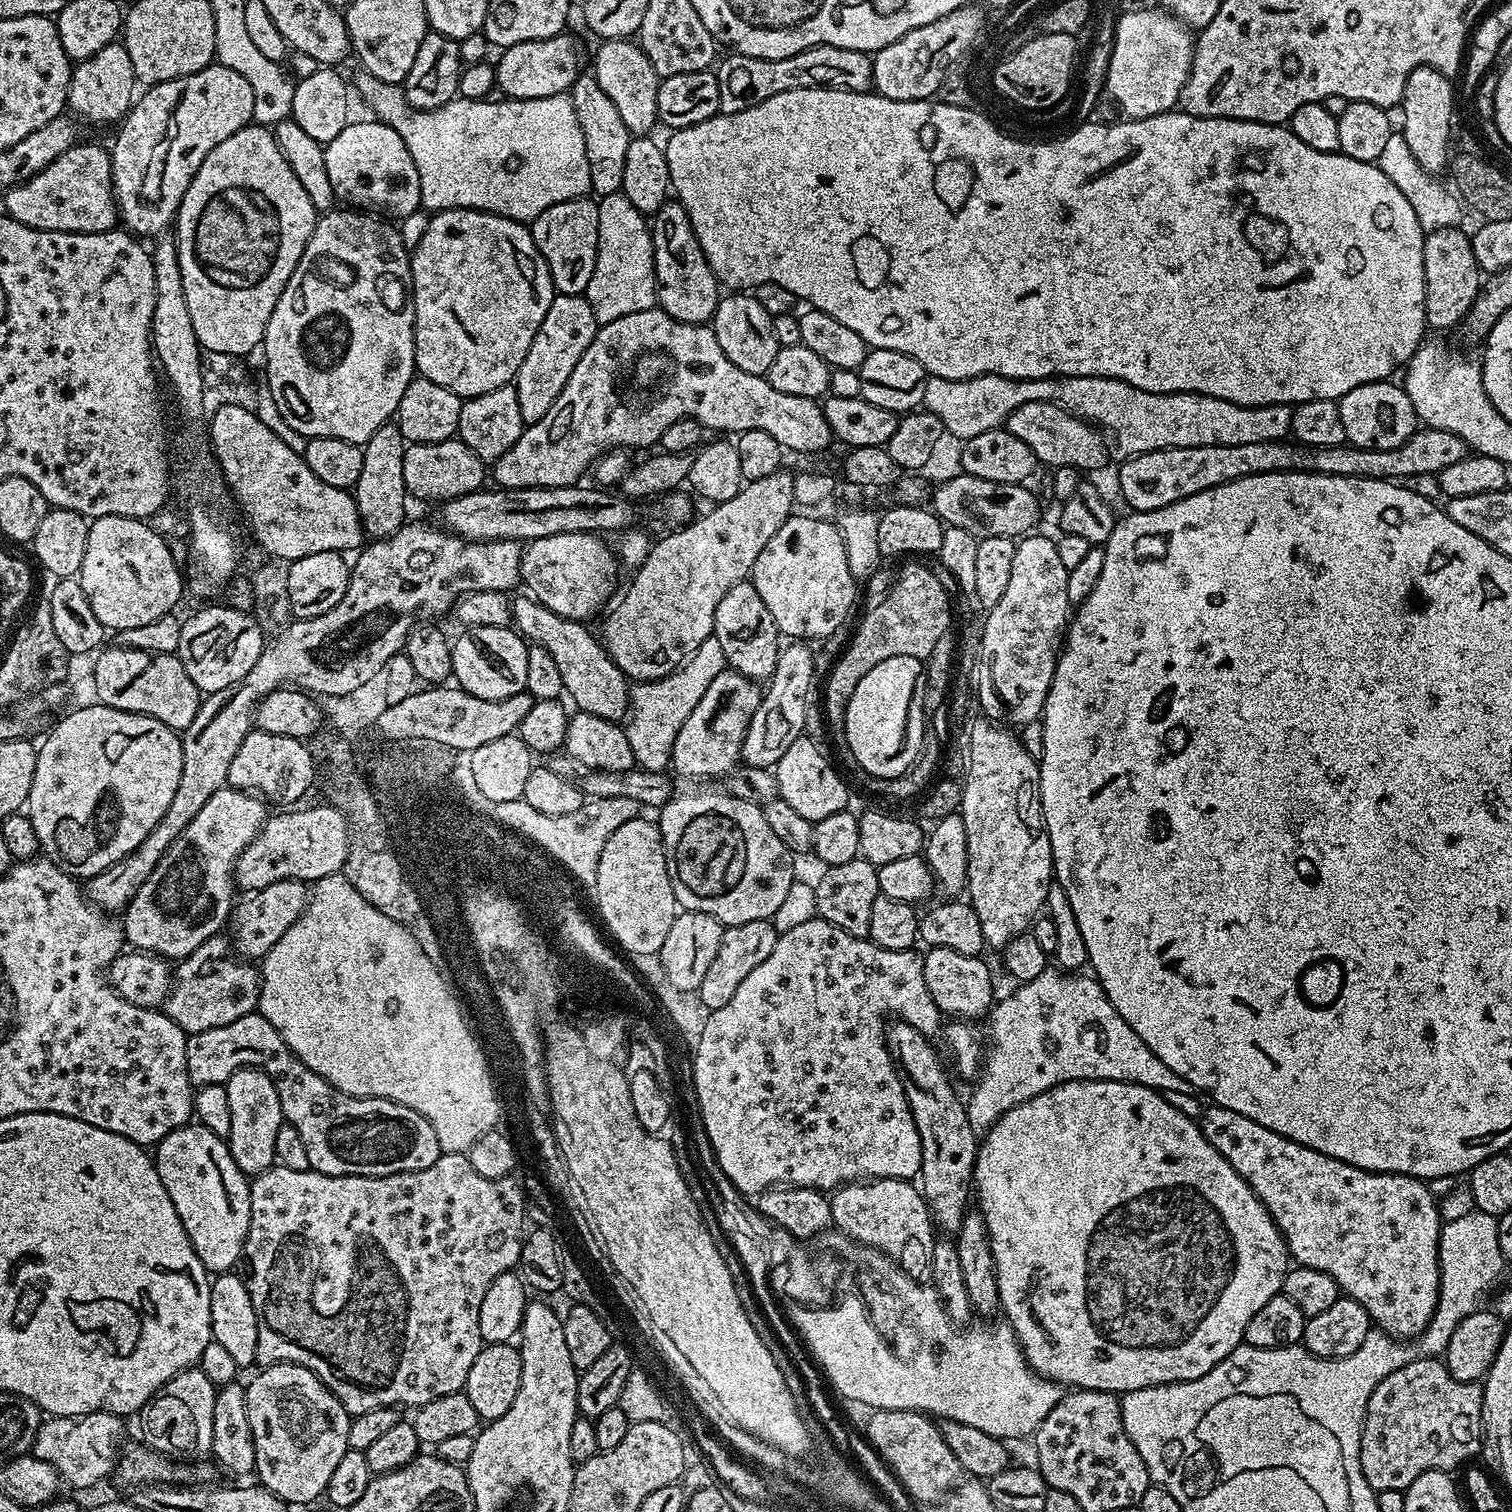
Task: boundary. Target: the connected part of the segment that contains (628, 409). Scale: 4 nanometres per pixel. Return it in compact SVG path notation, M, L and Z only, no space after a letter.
M657 306L650 310L642 310L638 314L626 314L626 318L618 318L618 322L599 325L595 338L590 342L590 346L586 346L586 354L582 354L582 358L578 358L578 366L574 366L574 374L570 374L566 386L562 386L562 394L558 394L554 406L550 406L550 410L546 410L546 415L538 418L538 422L525 427L518 442L514 442L514 446L510 446L510 450L506 450L506 454L502 454L502 458L494 461L490 472L491 475L492 472L496 475L497 481L495 483L502 488L566 488L575 485L579 481L576 479L583 472L585 475L605 452L610 452L614 448L633 450L632 448L648 448L651 444L653 446L659 445L662 434L666 434L666 426L670 426L682 418L696 420L705 430L712 431L713 428L716 431L713 433L716 434L739 434L746 430L766 430L766 434L770 434L770 438L774 438L774 442L778 442L781 449L788 451L789 448L792 452L820 452L834 440L830 426L824 417L823 407L816 400L802 398L798 394L782 394L782 390L774 390L774 386L770 386L770 382L764 376L746 374L746 370L734 366L734 362L730 362L730 358L726 358L726 354L722 354L722 346L718 346L718 338L708 324L678 322Z

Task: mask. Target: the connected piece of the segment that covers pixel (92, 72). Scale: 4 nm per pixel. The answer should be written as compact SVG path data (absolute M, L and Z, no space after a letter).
M113 42L102 46L98 54L90 54L90 58L79 61L73 67L66 104L92 124L115 125L128 115L128 109L137 95L136 88L138 81L134 74L134 62L130 62L130 54L123 43Z

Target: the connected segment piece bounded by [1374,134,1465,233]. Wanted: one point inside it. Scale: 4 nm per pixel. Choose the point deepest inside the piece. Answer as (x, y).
(1436, 207)

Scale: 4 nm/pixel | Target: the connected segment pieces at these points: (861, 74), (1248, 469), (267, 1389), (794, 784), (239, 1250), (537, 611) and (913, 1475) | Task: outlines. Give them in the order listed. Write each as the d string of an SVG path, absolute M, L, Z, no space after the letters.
M829 44L790 54L790 58L754 58L728 54L722 60L715 65L714 71L718 78L718 106L720 112L726 114L750 110L750 106L758 106L758 102L766 102L766 98L774 98L774 94L786 94L786 90L833 88L847 92L866 92L872 88L872 56Z
M1423 427L1417 429L1400 447L1376 451L1349 444L1328 448L1309 448L1289 441L1246 442L1245 444L1215 444L1163 448L1129 456L1120 468L1120 492L1133 512L1149 512L1170 506L1182 498L1206 491L1238 478L1272 472L1310 471L1332 476L1358 476L1372 479L1405 480L1424 473L1439 473L1451 463L1468 454L1467 445L1450 431Z
M277 1362L261 1367L259 1371L246 1384L246 1414L250 1414L256 1459L255 1479L260 1479L257 1481L263 1488L273 1492L289 1506L308 1504L319 1496L321 1499L328 1491L328 1483L338 1467L338 1461L349 1450L352 1417L342 1406L342 1402L338 1402L335 1394L306 1366Z
M807 735L799 736L790 742L786 754L777 762L776 791L779 799L787 802L797 814L810 821L830 818L830 814L838 814L849 807L848 788L844 780L832 769L832 764L820 753L820 748Z
M189 1122L166 1134L166 1138L155 1145L154 1159L158 1178L162 1178L162 1186L166 1186L166 1194L170 1194L174 1210L178 1210L186 1238L190 1238L190 1246L194 1246L194 1254L198 1254L202 1266L212 1274L233 1271L235 1264L241 1263L246 1234L250 1230L250 1180L234 1162L225 1137L206 1130L199 1122Z
M523 595L511 601L511 623L525 641L542 646L550 658L554 658L558 674L562 674L567 699L572 699L575 707L586 714L623 721L630 712L630 684L624 671L605 652L603 643L597 637L595 640L591 630L581 621L567 620L539 604L531 595Z
M882 1408L871 1415L866 1439L913 1501L935 1505L961 1483L962 1469L958 1458L954 1458L950 1446L946 1446L935 1419L907 1408Z

